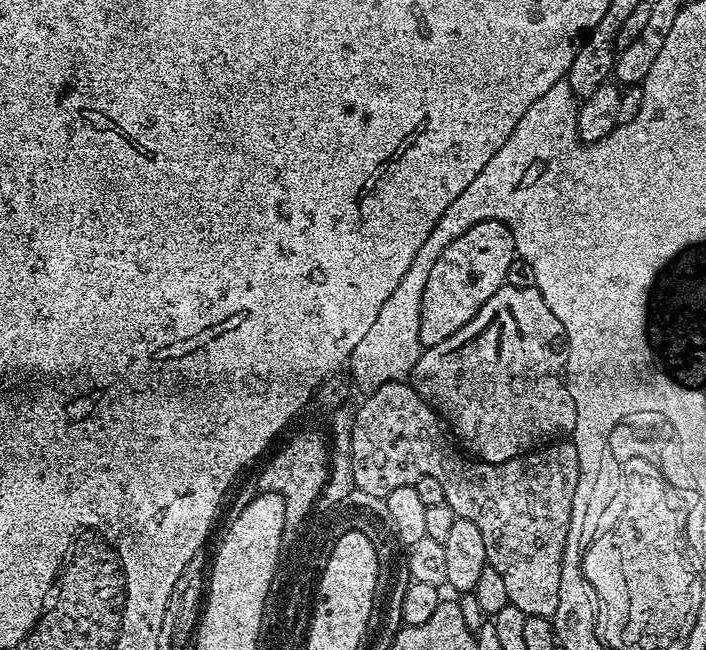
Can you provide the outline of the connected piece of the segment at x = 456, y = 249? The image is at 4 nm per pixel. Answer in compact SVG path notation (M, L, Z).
M477 219L462 234L462 238L454 238L446 250L438 257L438 262L430 266L430 274L426 278L426 290L422 290L422 314L418 322L418 338L424 348L434 346L454 330L462 330L497 290L503 288L506 270L510 270L510 262L517 259L516 243L510 230L497 220Z

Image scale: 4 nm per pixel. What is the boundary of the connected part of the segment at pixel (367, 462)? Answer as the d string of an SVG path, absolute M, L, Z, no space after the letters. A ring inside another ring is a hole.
M397 382L394 384L384 384L382 387L369 391L364 400L364 405L360 409L356 408L352 417L353 422L353 440L352 440L352 458L354 482L356 483L355 491L357 493L365 492L368 498L383 498L390 494L398 486L415 484L419 476L433 476L438 478L438 483L442 485L442 494L444 503L448 504L450 510L456 518L474 522L478 526L478 531L482 534L482 542L486 546L486 558L488 567L498 570L506 586L508 603L518 606L524 616L546 616L551 618L558 610L558 586L562 586L562 554L566 546L566 534L570 534L570 510L574 510L574 490L578 490L578 450L575 443L572 442L553 442L543 445L539 450L533 450L524 453L523 456L515 456L513 460L507 460L501 464L491 464L485 460L469 458L467 455L459 456L452 449L453 441L446 435L445 425L442 423L436 411L416 393L415 388L408 382Z

